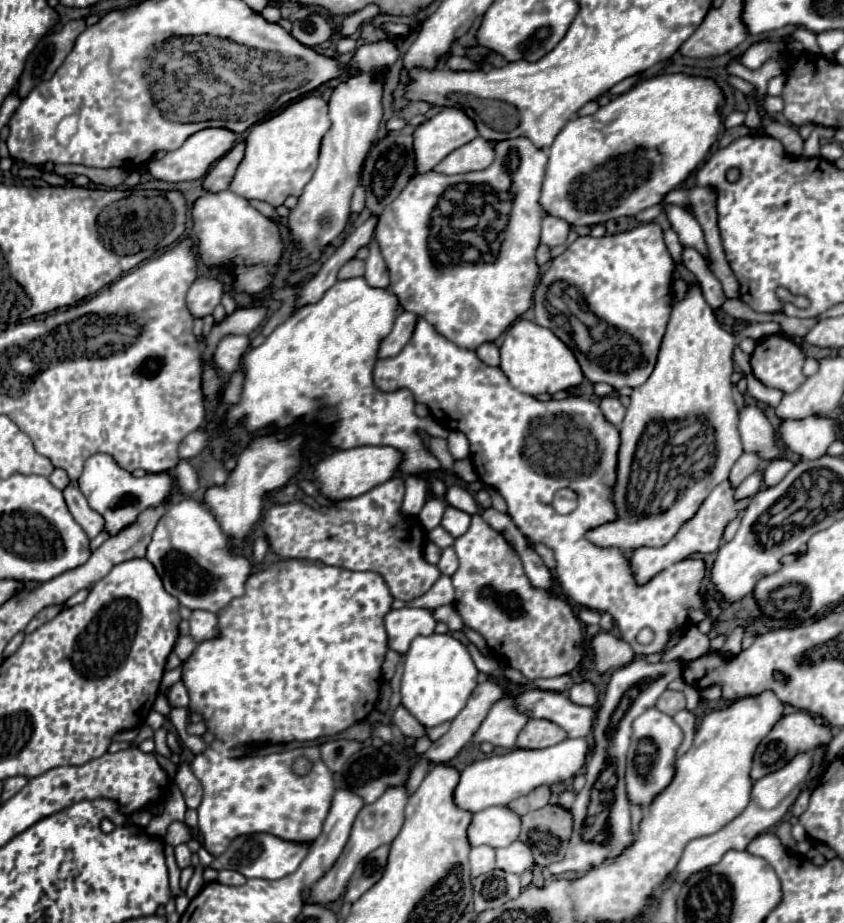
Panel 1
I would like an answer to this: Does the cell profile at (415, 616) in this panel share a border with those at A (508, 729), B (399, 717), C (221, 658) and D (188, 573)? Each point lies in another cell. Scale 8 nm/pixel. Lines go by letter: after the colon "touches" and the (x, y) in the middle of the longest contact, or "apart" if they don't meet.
A: apart
B: apart
C: touches (385, 628)
D: apart

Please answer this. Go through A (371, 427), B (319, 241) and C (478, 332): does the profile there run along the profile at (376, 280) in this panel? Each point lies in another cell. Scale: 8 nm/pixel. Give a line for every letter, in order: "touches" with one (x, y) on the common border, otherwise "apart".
A: touches (374, 286)
B: apart
C: touches (384, 261)

